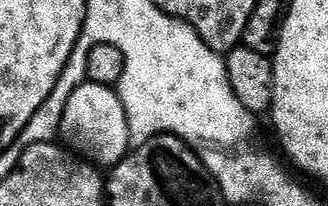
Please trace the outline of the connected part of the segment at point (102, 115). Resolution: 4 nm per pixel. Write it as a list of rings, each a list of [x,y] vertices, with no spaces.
[[[84,82],[72,93],[63,115],[61,136],[73,152],[106,169],[119,165],[132,147],[128,115],[119,94],[111,86],[96,82]]]

